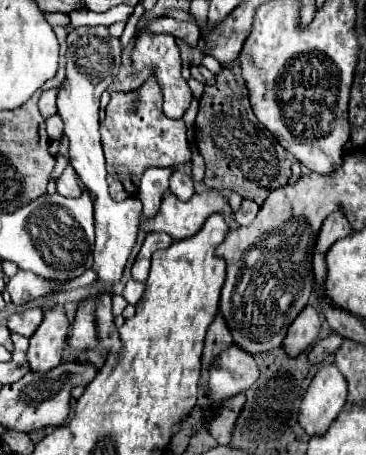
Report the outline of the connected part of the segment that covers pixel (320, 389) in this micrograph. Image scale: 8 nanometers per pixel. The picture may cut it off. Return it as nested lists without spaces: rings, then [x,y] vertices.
[[[334,364],[318,370],[298,410],[298,422],[308,436],[318,436],[336,420],[348,396],[348,384]]]

